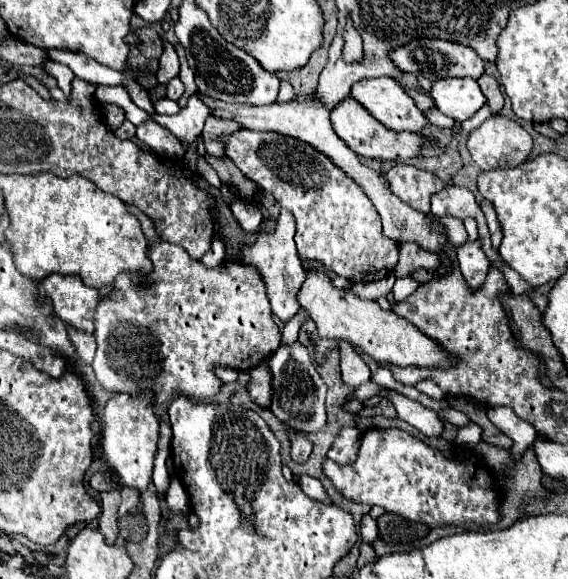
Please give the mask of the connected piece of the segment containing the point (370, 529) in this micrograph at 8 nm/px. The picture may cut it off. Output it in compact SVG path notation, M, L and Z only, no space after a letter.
M364 515L364 517L362 517L362 523L360 523L360 537L362 537L362 541L366 541L366 543L372 543L372 541L378 537L376 521L374 521L370 515Z

